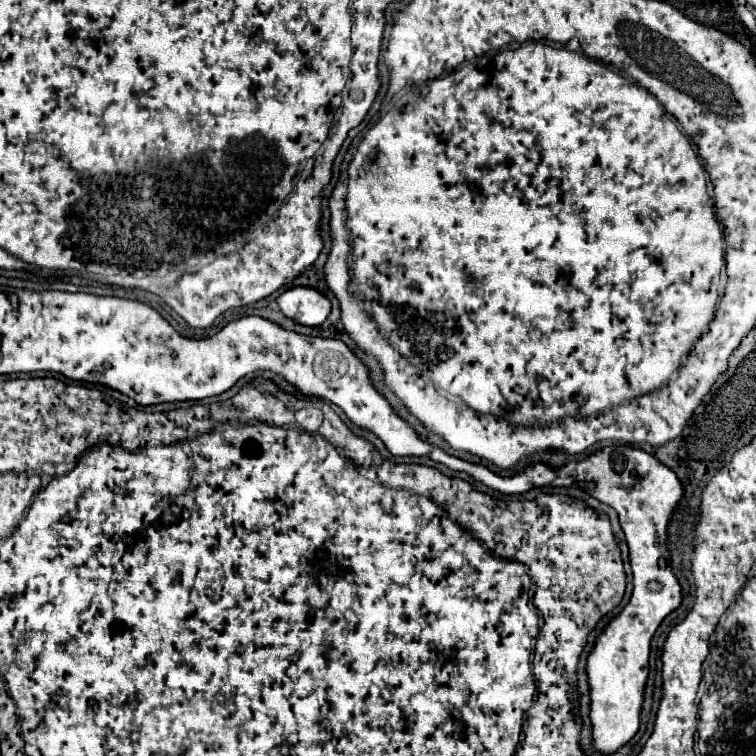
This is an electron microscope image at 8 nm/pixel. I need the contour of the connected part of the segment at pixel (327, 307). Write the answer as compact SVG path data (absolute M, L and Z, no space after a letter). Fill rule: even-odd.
M291 287L279 295L277 305L285 317L309 327L319 327L331 311L331 303L313 287Z

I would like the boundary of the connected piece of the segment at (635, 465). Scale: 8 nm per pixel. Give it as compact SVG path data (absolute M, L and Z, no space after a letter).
M627 445L605 447L591 457L567 463L561 469L551 469L543 463L531 465L519 475L497 477L483 465L463 461L459 457L447 455L439 447L425 447L425 455L437 463L447 465L453 471L463 471L483 485L505 493L521 495L535 487L581 487L589 489L589 495L605 505L611 505L621 521L629 545L629 559L633 569L633 595L625 609L605 627L599 635L593 651L587 659L587 677L591 689L591 723L593 723L593 743L603 753L613 753L623 747L639 731L639 713L643 707L643 693L647 683L647 665L651 637L655 635L661 621L681 605L681 585L669 565L667 549L667 529L675 507L683 499L683 487L677 475L657 461L653 455L633 449Z

